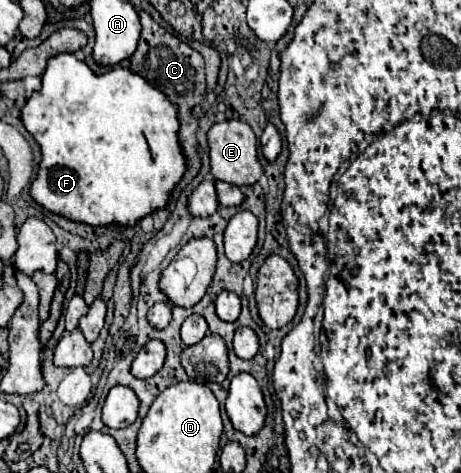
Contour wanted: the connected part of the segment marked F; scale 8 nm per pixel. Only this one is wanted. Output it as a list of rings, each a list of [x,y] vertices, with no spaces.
[[[72,53],[56,55],[46,65],[42,87],[22,107],[20,119],[42,153],[30,197],[44,209],[78,223],[136,225],[142,217],[166,207],[170,191],[186,171],[182,147],[178,145],[178,109],[170,105],[170,99],[158,87],[124,67],[96,75]]]

